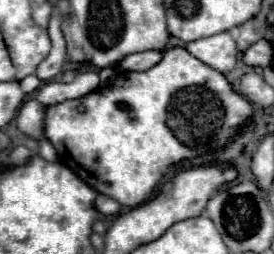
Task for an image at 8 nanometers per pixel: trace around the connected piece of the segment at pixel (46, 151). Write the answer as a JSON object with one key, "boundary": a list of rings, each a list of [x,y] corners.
{"boundary":[[[42,138],[42,140],[40,140],[38,156],[42,156],[42,158],[44,158],[44,160],[48,160],[48,162],[56,162],[56,150],[54,150],[54,146],[52,146],[46,138]]]}

